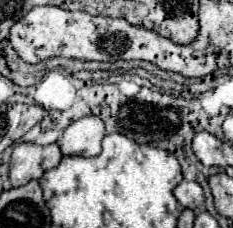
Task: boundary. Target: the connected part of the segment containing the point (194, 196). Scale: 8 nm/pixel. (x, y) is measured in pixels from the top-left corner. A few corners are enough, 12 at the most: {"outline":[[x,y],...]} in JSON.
{"outline":[[182,180],[174,196],[182,208],[194,210],[204,204],[198,182]]}

